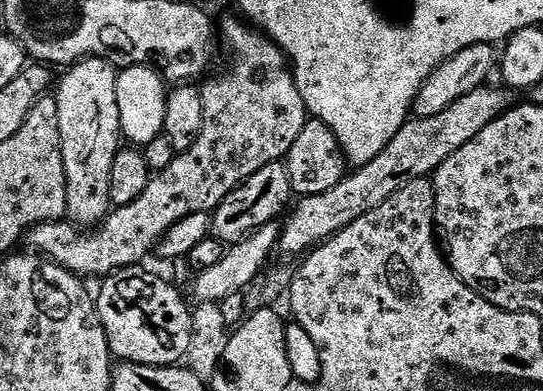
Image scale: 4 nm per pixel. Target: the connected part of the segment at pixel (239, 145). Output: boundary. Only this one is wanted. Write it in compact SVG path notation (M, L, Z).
M233 18L220 23L220 47L234 58L234 64L219 79L201 84L204 129L200 137L196 137L196 145L192 145L192 149L175 154L172 165L157 172L144 189L144 193L136 197L136 201L123 207L114 207L112 213L95 228L83 229L69 221L41 223L39 227L30 228L28 243L30 239L31 245L34 246L31 248L37 254L51 259L56 265L79 277L105 277L113 275L115 271L137 267L149 251L151 254L157 248L158 242L168 233L168 229L172 229L172 225L184 221L184 217L192 217L192 213L212 213L244 181L248 181L257 171L264 169L264 165L285 160L296 137L300 137L300 129L304 129L308 118L304 97L300 97L300 89L294 80L290 60L284 52L261 31L247 25L241 18Z

